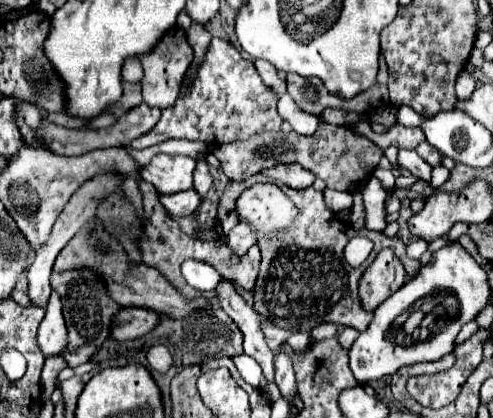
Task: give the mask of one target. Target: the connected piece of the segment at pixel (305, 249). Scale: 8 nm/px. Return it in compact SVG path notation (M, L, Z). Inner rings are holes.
M274 182L294 201L298 207L298 217L294 219L294 225L284 231L275 231L270 235L258 235L257 246L262 251L262 265L260 265L260 277L256 281L254 289L254 311L260 315L266 315L272 319L278 327L300 327L302 331L310 331L318 323L338 323L344 327L354 327L358 331L364 331L366 321L372 321L372 313L366 313L360 305L358 297L358 281L366 267L376 259L376 253L380 253L384 247L396 247L396 253L408 267L408 275L414 275L414 271L420 265L426 265L432 259L432 251L426 251L420 261L412 261L404 255L406 245L398 241L396 237L386 237L380 231L356 231L350 225L338 221L324 205L322 193L318 193L314 187L308 187L304 191L294 191L283 183ZM356 237L368 237L374 241L374 249L370 253L370 259L358 267L352 269L344 257L342 249L346 243Z

